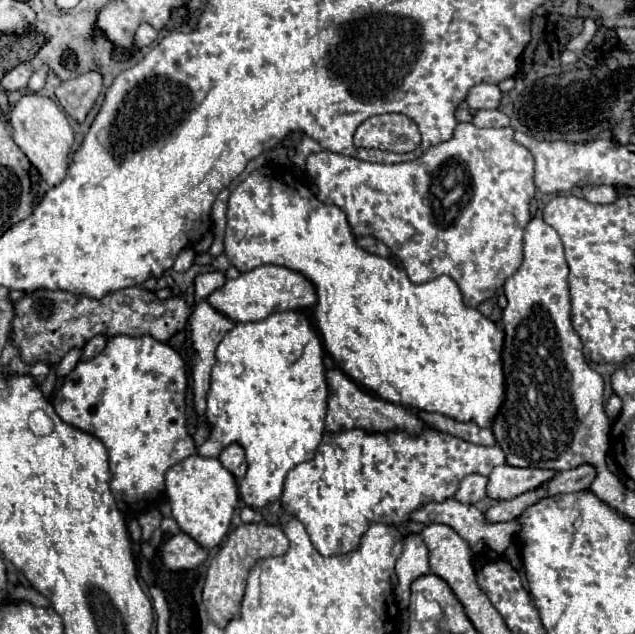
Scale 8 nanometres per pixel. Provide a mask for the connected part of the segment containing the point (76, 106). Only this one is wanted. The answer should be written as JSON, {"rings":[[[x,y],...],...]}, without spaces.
{"rings":[[[88,72],[84,76],[62,82],[56,88],[56,98],[62,108],[76,120],[84,122],[92,104],[96,102],[102,88],[102,76],[98,72]]]}

